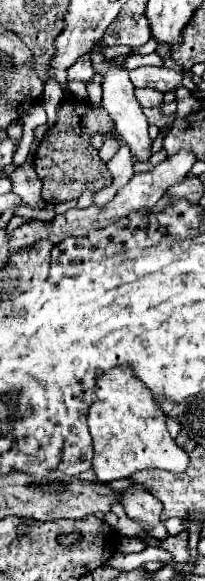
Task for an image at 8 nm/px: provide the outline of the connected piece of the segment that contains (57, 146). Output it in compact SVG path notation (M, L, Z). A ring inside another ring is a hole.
M64 100L58 110L56 124L48 130L44 140L40 142L36 154L34 154L34 168L38 176L42 178L42 198L48 204L60 204L66 200L76 200L84 190L100 190L112 182L112 176L106 168L106 164L100 160L98 150L94 150L88 144L88 138L94 132L102 134L114 134L112 118L104 112L104 108L90 108L86 104L80 104L78 100Z

